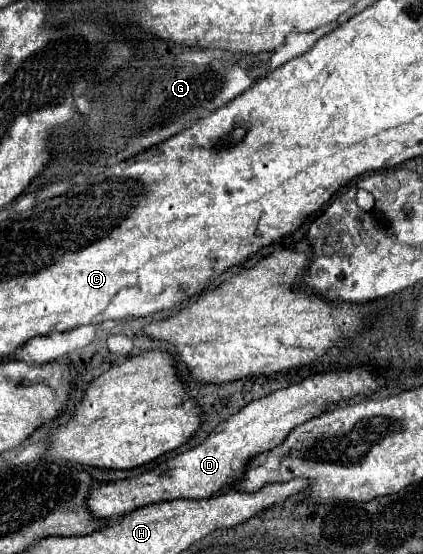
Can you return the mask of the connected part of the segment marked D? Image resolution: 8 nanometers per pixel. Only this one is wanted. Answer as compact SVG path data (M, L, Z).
M371 368L314 373L299 384L287 386L283 390L275 390L265 398L253 400L237 414L221 422L199 446L181 452L177 456L171 456L165 462L165 466L149 470L137 478L93 486L87 496L87 510L95 520L103 522L103 520L121 518L137 508L155 502L177 500L177 498L183 500L211 498L213 494L225 490L237 476L243 474L243 468L251 456L275 448L279 442L285 440L285 436L293 428L297 428L305 420L319 416L323 410L327 410L329 404L337 404L339 400L351 396L365 396L367 392L377 390L381 384L383 382L371 372Z

